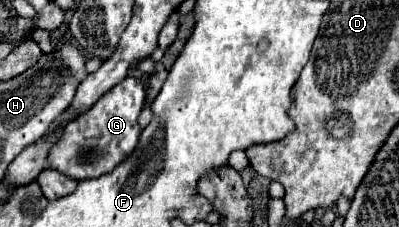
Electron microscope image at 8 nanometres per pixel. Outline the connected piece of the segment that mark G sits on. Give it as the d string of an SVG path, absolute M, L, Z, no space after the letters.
M127 76L121 80L115 88L111 88L107 94L95 102L91 110L69 122L61 134L61 138L53 144L49 150L47 162L49 168L59 170L61 174L73 178L73 180L85 180L85 178L99 178L111 168L119 166L127 156L133 154L133 150L139 144L141 126L137 122L141 108L145 104L145 84L143 78Z

